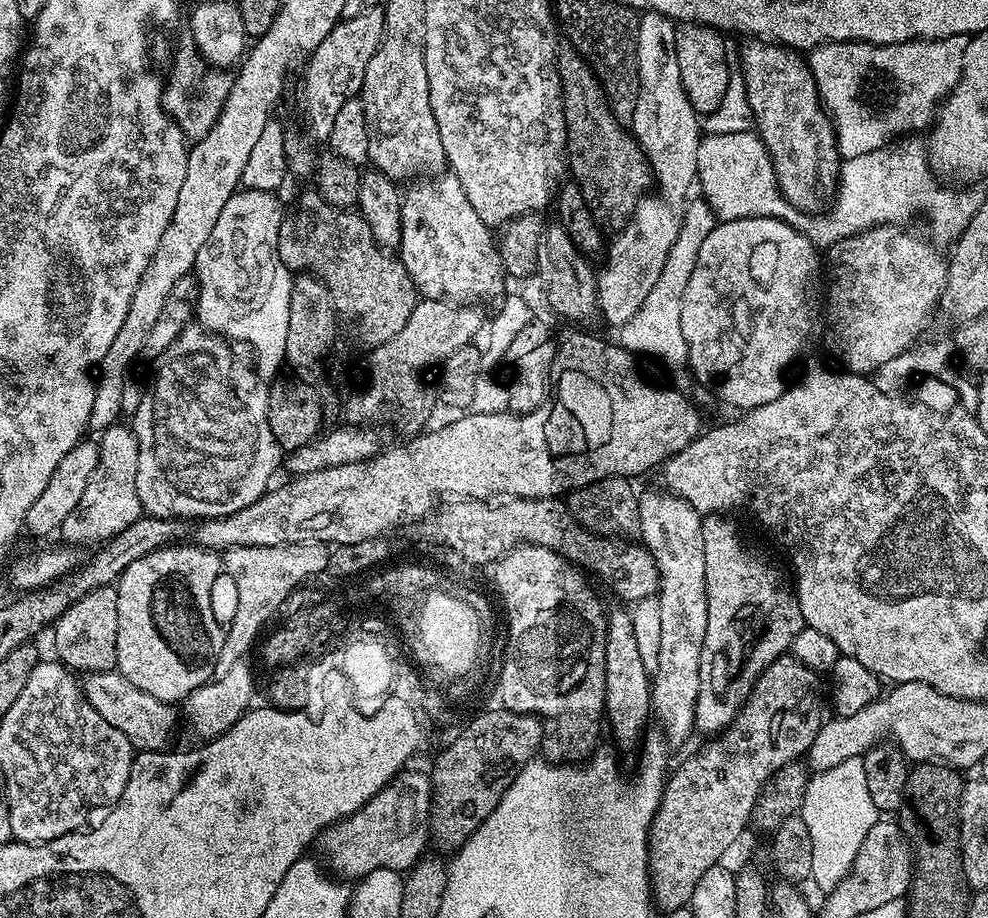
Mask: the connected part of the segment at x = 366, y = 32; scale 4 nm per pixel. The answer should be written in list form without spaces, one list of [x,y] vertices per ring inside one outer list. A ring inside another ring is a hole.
[[[383,7],[371,8],[337,22],[334,30],[330,30],[330,34],[326,34],[326,38],[322,38],[322,42],[307,57],[308,65],[304,68],[304,120],[314,139],[327,141],[334,126],[334,114],[342,110],[343,103],[359,93],[366,78],[366,66],[370,66],[370,58],[374,58],[374,50],[378,50],[383,33]]]

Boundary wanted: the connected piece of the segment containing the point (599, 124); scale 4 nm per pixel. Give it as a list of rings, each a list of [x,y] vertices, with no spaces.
[[[564,42],[556,49],[556,69],[560,89],[564,95],[566,118],[566,164],[572,168],[571,179],[580,188],[597,221],[604,222],[611,212],[631,213],[637,200],[649,191],[653,183],[648,162],[640,151],[640,144],[631,131],[612,112],[612,105],[604,94],[591,65],[583,56]]]

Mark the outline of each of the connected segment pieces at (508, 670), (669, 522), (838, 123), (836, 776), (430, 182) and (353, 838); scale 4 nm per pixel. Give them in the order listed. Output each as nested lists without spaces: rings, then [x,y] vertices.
[[[519,544],[514,550],[510,550],[507,560],[504,560],[504,563],[500,565],[500,585],[497,586],[498,591],[504,588],[504,595],[500,600],[503,611],[506,613],[506,643],[498,683],[499,703],[512,712],[529,712],[548,722],[556,720],[557,726],[562,731],[572,735],[572,741],[569,742],[568,748],[576,755],[573,756],[576,758],[587,757],[597,747],[596,735],[599,734],[600,728],[596,723],[599,720],[601,723],[604,711],[604,663],[606,662],[606,634],[608,633],[605,605],[600,605],[599,598],[592,593],[591,586],[584,579],[586,579],[585,573],[578,570],[577,565],[562,558],[554,550],[546,550],[546,546],[538,546],[537,544]]]
[[[659,490],[639,497],[640,526],[639,539],[648,553],[656,560],[660,575],[660,621],[662,634],[658,637],[658,654],[654,665],[652,682],[652,708],[655,719],[660,719],[662,735],[669,745],[680,744],[688,735],[693,735],[696,726],[696,703],[698,702],[698,682],[700,681],[700,655],[706,638],[708,603],[706,602],[706,550],[702,547],[701,513],[690,502],[673,492]]]
[[[951,36],[945,40],[907,40],[901,44],[863,44],[861,40],[847,40],[846,42],[831,40],[829,44],[819,44],[817,48],[811,49],[806,56],[808,69],[812,71],[812,77],[820,91],[820,102],[825,112],[832,118],[832,126],[836,129],[836,148],[841,157],[844,160],[858,158],[858,154],[870,154],[870,150],[887,148],[889,144],[909,134],[919,133],[916,132],[919,128],[926,127],[927,129],[933,123],[941,103],[947,100],[948,95],[956,89],[957,82],[962,78],[968,42],[969,37],[966,36]]]
[[[855,756],[846,762],[838,762],[838,766],[830,766],[830,770],[815,773],[808,781],[804,805],[798,814],[809,827],[813,843],[811,883],[816,883],[821,893],[827,894],[846,878],[854,858],[858,858],[866,834],[870,834],[870,826],[878,819],[874,802],[870,802],[863,759]]]
[[[440,174],[416,183],[403,193],[400,201],[402,238],[398,259],[406,266],[417,293],[429,300],[495,301],[505,291],[506,273],[493,229],[478,218],[456,176]]]
[[[405,770],[396,779],[391,780],[377,796],[370,798],[364,808],[343,821],[344,833],[332,836],[328,840],[328,852],[336,860],[341,860],[340,868],[348,876],[363,878],[374,870],[389,868],[401,874],[416,865],[425,855],[424,847],[430,844],[430,825],[432,823],[432,782],[427,771],[411,772]]]

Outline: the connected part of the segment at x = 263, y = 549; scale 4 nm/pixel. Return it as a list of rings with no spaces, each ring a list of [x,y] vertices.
[[[279,544],[278,546],[238,546],[227,549],[222,556],[222,568],[236,587],[236,609],[232,621],[226,624],[222,650],[216,659],[216,676],[227,674],[230,666],[241,663],[252,648],[259,632],[265,631],[265,617],[273,605],[280,602],[292,584],[324,564],[324,552],[311,544]]]

